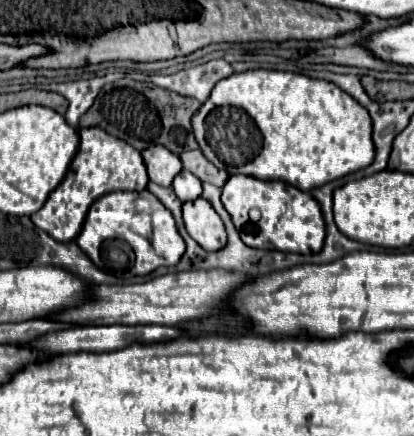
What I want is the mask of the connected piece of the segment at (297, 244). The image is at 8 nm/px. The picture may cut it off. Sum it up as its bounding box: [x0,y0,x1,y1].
[222,176,324,254]

